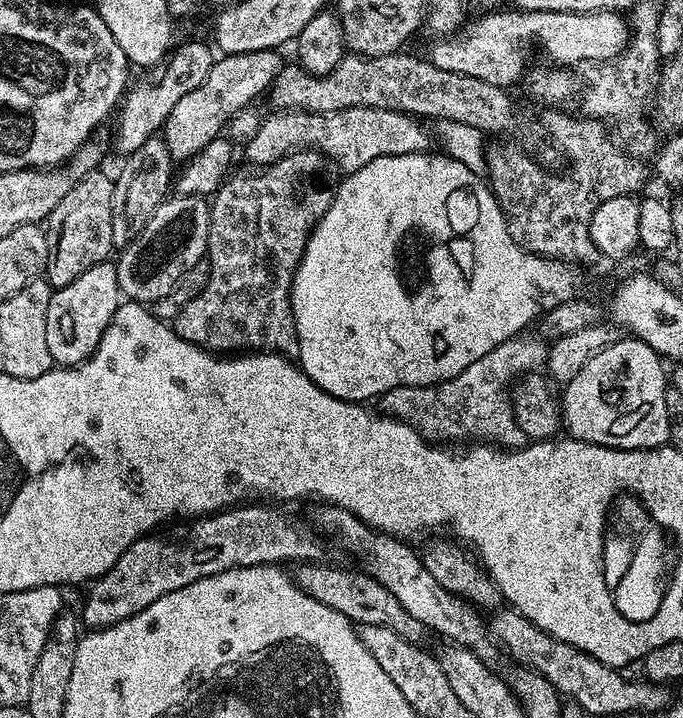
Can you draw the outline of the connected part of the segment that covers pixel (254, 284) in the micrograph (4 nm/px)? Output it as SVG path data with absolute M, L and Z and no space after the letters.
M297 150L259 170L229 175L210 200L208 279L176 315L176 333L217 354L245 350L299 357L298 326L292 309L294 274L316 223L330 210L338 169L323 152Z

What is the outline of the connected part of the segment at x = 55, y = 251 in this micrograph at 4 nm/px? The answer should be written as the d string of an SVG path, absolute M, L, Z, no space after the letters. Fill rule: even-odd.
M104 170L86 174L86 178L78 181L74 190L70 190L70 194L66 194L66 198L62 198L62 202L58 202L58 206L54 206L48 215L46 232L54 239L48 253L46 279L53 289L70 286L78 274L86 274L90 266L103 264L111 257L108 255L113 255L110 202L114 202L115 185L115 179L111 175L107 176Z

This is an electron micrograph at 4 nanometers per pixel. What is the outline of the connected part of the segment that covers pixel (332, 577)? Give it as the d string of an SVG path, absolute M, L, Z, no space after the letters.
M297 563L296 572L294 571L297 588L318 602L330 606L335 612L340 612L345 618L351 620L353 625L369 624L370 626L389 627L390 630L394 630L395 634L401 635L412 644L421 643L421 639L426 634L425 624L418 618L414 618L402 606L402 602L398 602L398 598L394 598L394 594L390 594L390 590L382 586L382 582L378 582L363 570L347 572L344 568L331 568L330 565L324 563Z

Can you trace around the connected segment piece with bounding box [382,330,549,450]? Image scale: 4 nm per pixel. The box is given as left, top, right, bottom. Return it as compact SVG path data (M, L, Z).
M525 330L520 335L512 336L506 342L494 346L494 350L490 350L490 354L482 354L482 358L478 358L478 362L470 362L470 366L466 366L466 370L462 370L462 374L458 374L454 378L430 386L418 386L417 384L398 386L394 390L384 393L382 397L383 411L398 420L407 420L425 438L472 436L468 438L483 438L505 450L524 447L525 444L529 443L529 439L518 426L516 415L512 413L510 389L517 378L545 367L549 349L543 335L540 335L541 337L531 336L530 333L531 331Z

